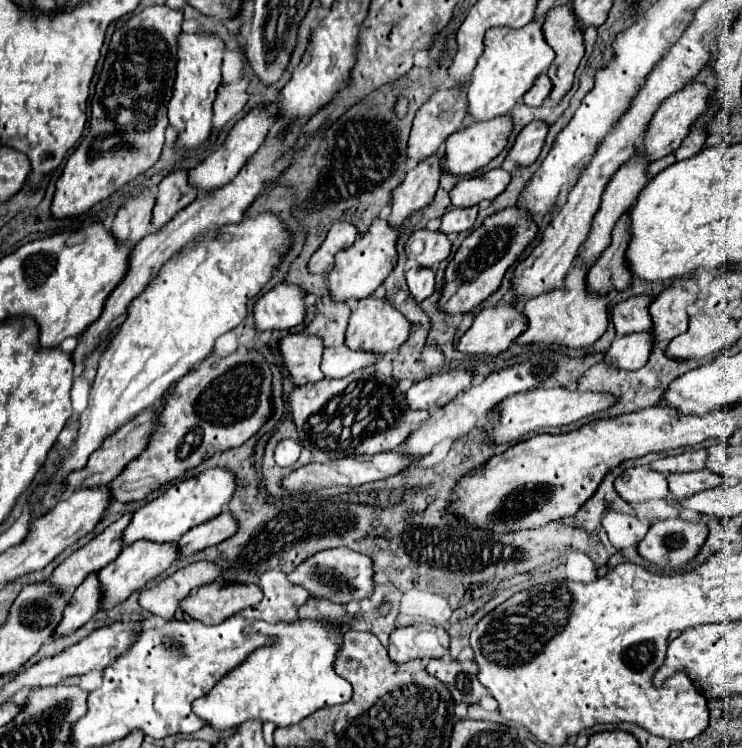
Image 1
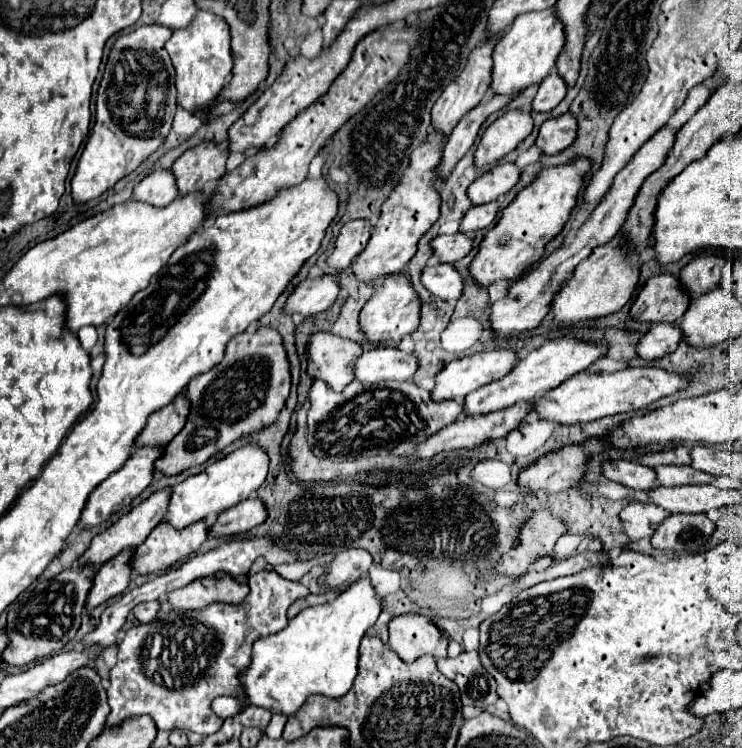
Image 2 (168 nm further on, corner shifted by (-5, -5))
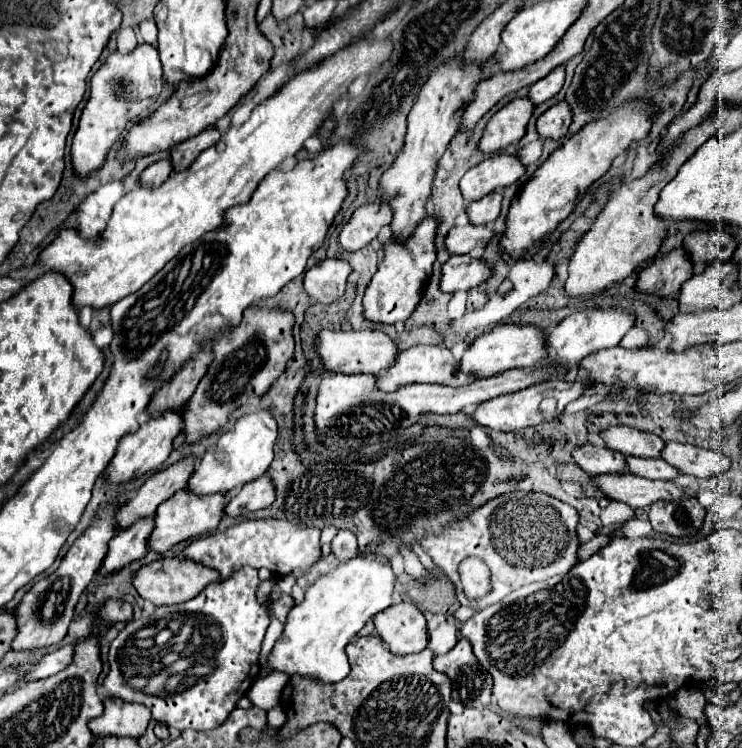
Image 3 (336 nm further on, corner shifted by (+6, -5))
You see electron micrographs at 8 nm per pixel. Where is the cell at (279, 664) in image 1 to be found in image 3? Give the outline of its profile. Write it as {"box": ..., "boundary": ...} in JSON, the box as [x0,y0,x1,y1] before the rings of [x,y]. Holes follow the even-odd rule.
{"box":[267,556,395,684],"boundary":[[[359,556],[321,576],[307,590],[305,600],[289,612],[283,634],[267,656],[269,670],[283,672],[289,678],[299,674],[301,678],[317,680],[321,684],[341,682],[351,672],[345,646],[369,618],[391,606],[393,586],[395,574],[389,564]]]}

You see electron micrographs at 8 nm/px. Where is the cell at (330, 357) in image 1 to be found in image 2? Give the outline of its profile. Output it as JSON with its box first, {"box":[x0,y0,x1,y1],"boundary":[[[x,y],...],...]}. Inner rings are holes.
{"box":[356,346,418,382],"boundary":[[[378,346],[366,350],[360,360],[356,360],[356,378],[362,382],[386,382],[386,380],[412,380],[418,370],[418,358],[414,354],[404,354],[398,348]]]}

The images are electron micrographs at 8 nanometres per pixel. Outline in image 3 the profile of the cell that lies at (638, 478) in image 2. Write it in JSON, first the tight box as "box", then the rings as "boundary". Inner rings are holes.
{"box":[573,444,627,476],"boundary":[[[585,444],[573,450],[573,460],[593,476],[601,474],[625,474],[627,472],[627,462],[625,456],[619,452],[611,452],[605,446],[593,446]]]}

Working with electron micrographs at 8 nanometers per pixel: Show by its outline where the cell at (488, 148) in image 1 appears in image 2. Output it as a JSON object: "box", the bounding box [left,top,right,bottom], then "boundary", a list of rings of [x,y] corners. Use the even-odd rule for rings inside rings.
{"box":[476,110,532,166],"boundary":[[[508,110],[496,122],[492,122],[476,148],[476,164],[488,166],[512,152],[532,132],[532,116],[522,110]]]}

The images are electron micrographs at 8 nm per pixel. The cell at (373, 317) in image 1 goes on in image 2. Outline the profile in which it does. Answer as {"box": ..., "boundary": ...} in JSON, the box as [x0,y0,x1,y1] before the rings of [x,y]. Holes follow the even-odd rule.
{"box":[360,274,420,346],"boundary":[[[406,274],[386,276],[376,286],[376,292],[360,312],[360,326],[366,338],[372,342],[380,342],[384,346],[396,346],[402,340],[402,336],[412,334],[418,328],[418,322],[420,322],[420,298]]]}

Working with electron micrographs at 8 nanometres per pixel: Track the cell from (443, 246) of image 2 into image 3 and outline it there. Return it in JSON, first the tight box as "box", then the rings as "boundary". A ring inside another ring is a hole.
{"box":[445,226,493,254],"boundary":[[[455,226],[445,236],[445,248],[449,254],[469,254],[475,248],[485,246],[491,236],[493,232],[489,226]]]}

